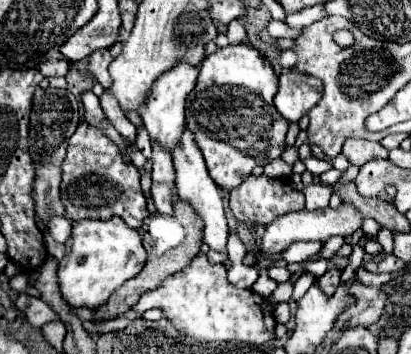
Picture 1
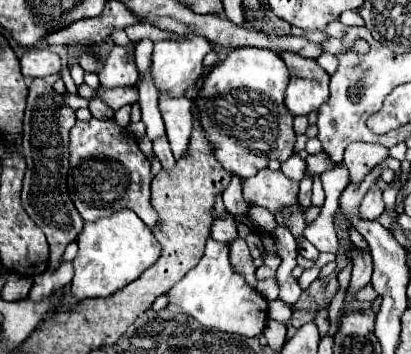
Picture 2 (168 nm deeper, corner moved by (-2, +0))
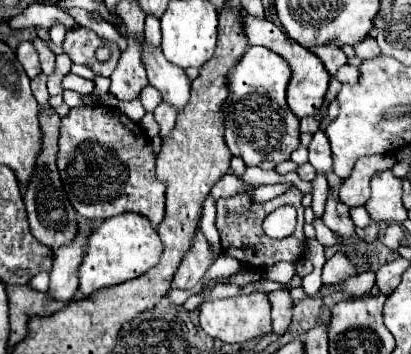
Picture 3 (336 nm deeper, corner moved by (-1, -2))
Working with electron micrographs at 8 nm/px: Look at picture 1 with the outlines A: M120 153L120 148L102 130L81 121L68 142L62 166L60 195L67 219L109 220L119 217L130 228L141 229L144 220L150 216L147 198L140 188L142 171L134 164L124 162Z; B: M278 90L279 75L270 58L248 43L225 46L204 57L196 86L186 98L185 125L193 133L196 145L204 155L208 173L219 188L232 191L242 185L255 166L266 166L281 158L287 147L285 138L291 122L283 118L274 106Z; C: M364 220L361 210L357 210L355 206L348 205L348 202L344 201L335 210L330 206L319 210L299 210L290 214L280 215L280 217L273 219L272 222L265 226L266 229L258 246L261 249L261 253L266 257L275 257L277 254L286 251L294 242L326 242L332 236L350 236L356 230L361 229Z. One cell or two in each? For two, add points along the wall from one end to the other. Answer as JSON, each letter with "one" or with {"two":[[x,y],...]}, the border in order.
{"A":"one","B":"one","C":"one"}

